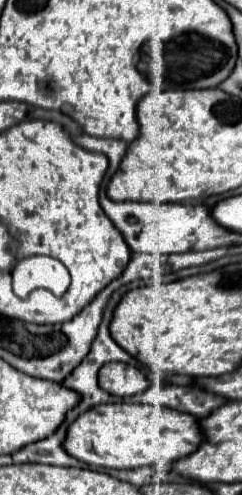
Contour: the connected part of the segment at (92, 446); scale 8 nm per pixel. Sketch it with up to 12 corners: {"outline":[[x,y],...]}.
{"outline":[[149,404],[93,406],[63,450],[89,466],[169,466],[203,434]]}

